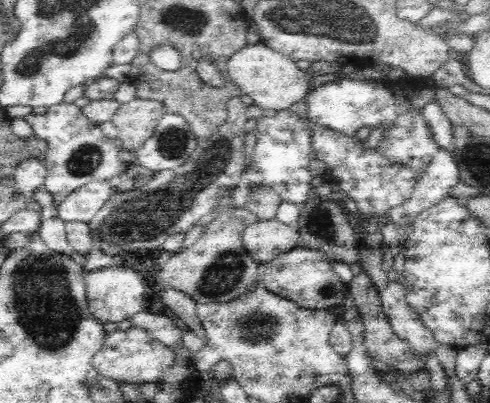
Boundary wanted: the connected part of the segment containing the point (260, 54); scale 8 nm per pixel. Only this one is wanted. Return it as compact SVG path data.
M251 43L245 49L238 50L228 61L227 75L243 95L252 98L253 105L277 112L290 110L292 105L304 100L316 87L315 79L306 70L303 71L292 59L263 43Z

